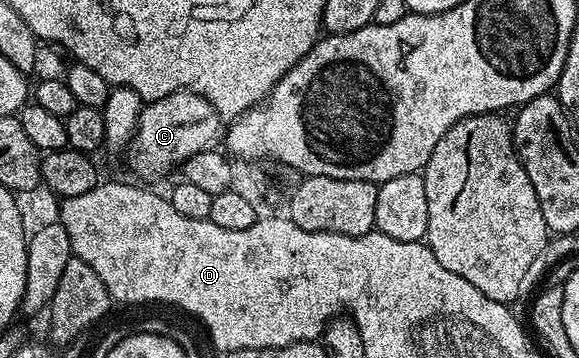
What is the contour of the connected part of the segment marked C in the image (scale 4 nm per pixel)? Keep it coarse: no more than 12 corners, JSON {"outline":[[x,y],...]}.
{"outline":[[190,90],[142,105],[131,143],[141,178],[204,155],[223,119]]}

